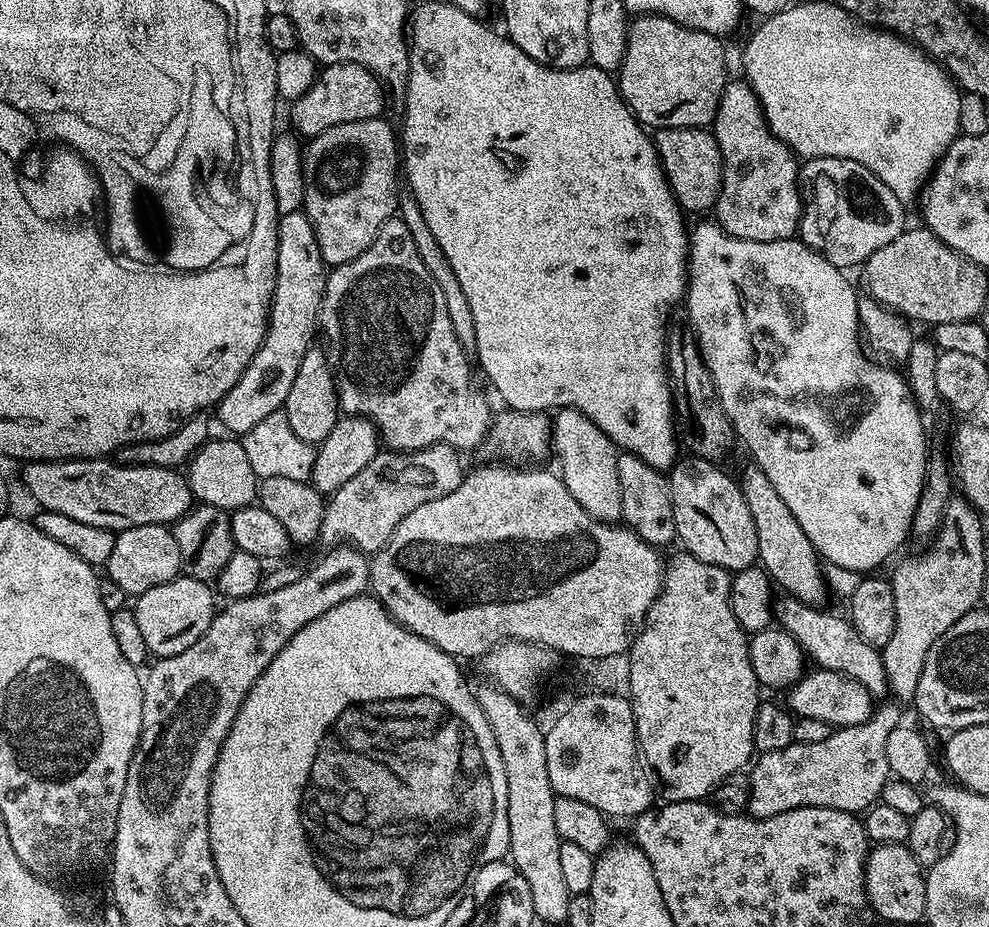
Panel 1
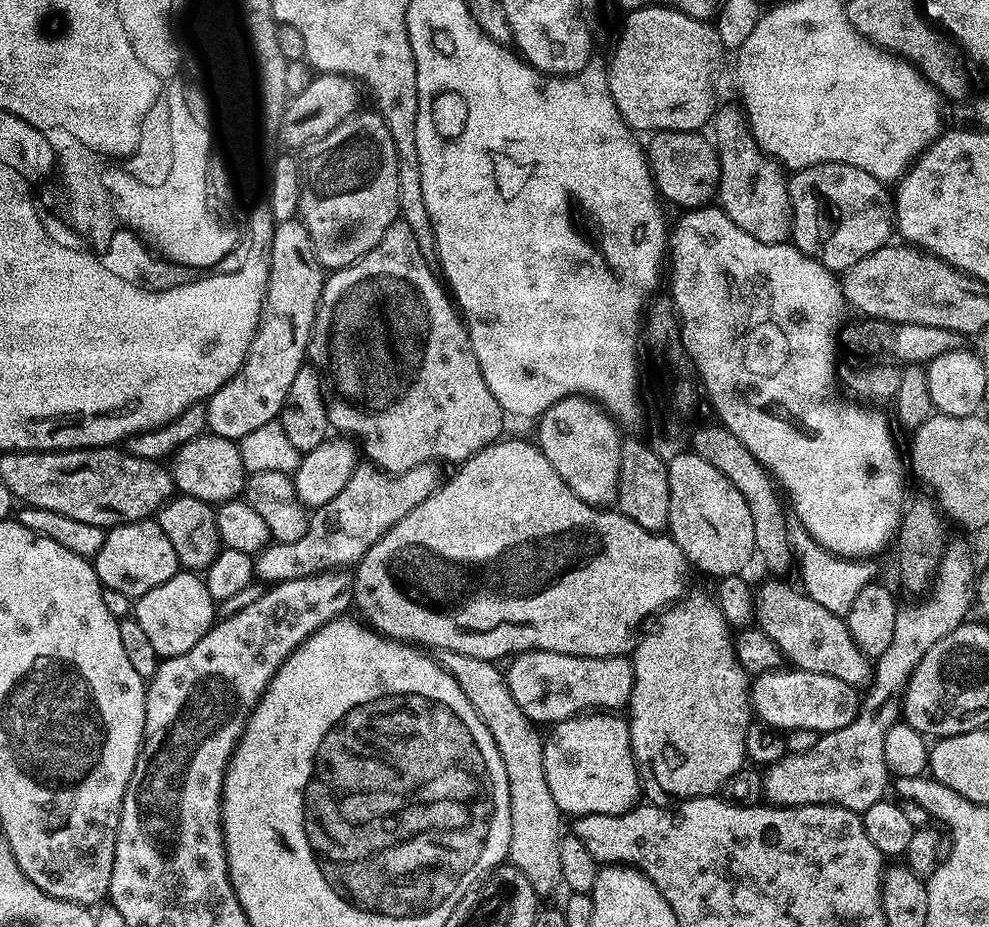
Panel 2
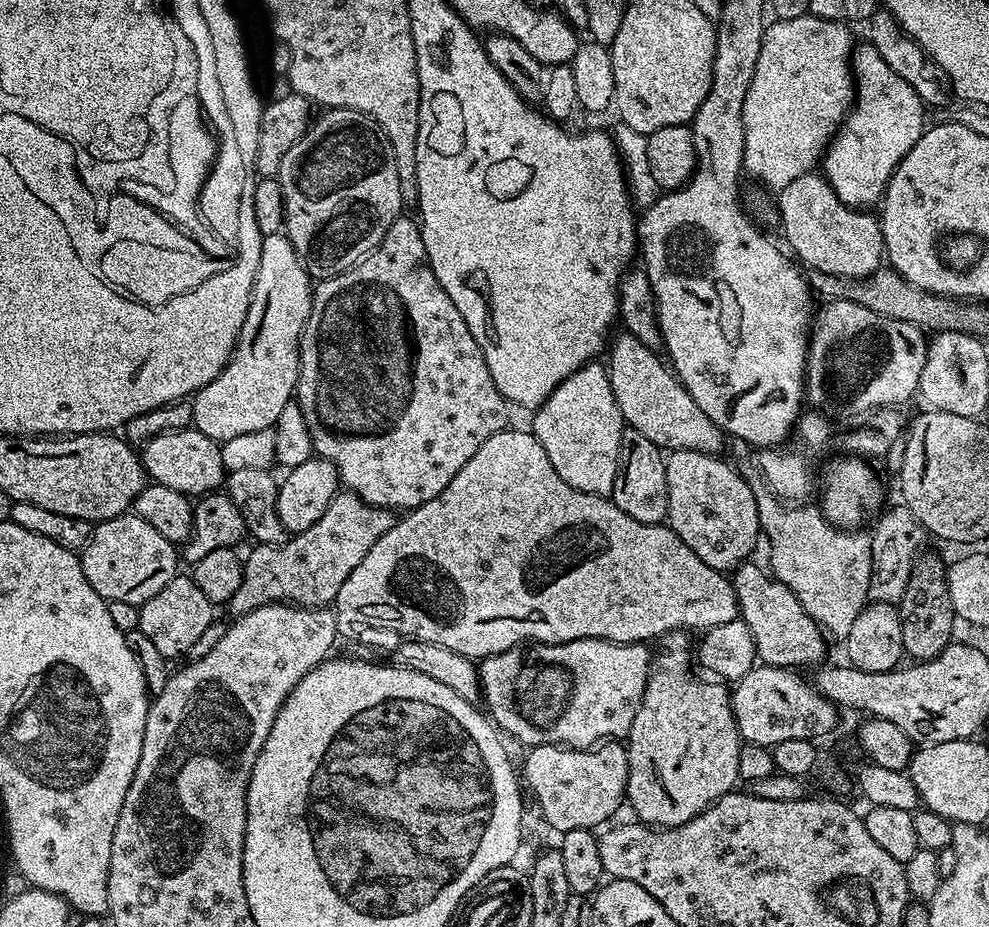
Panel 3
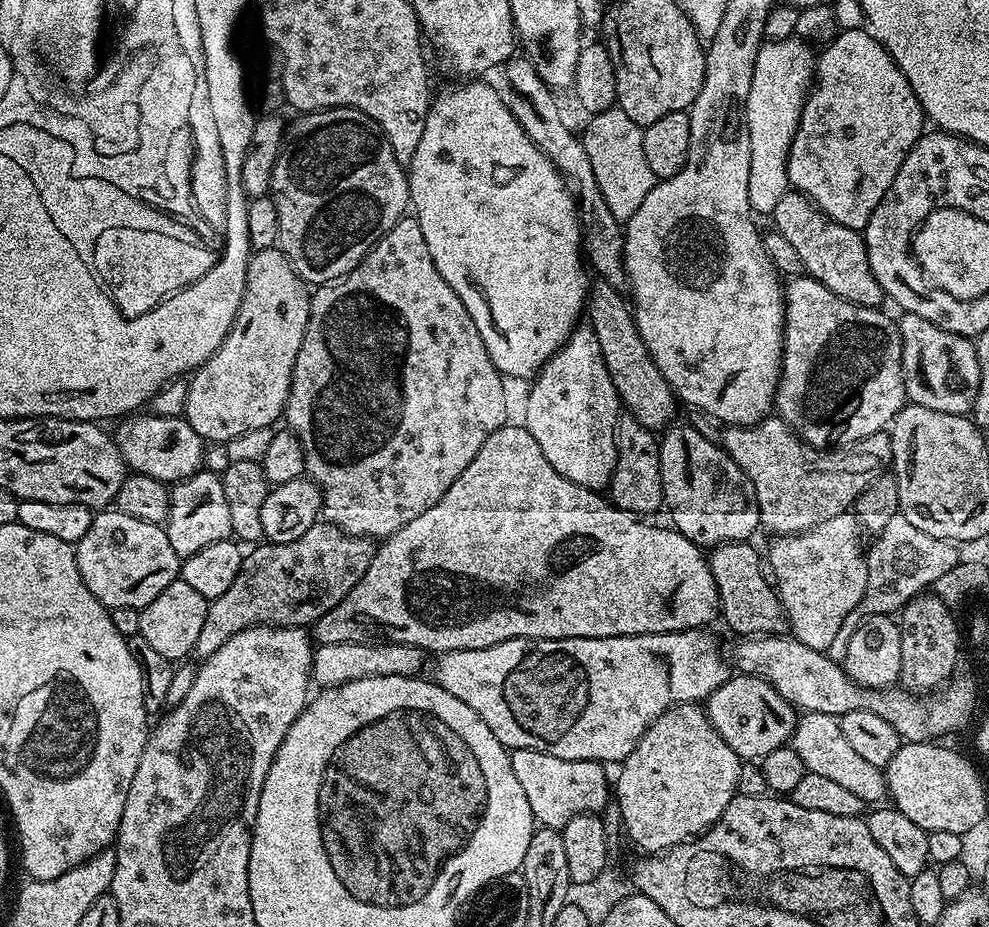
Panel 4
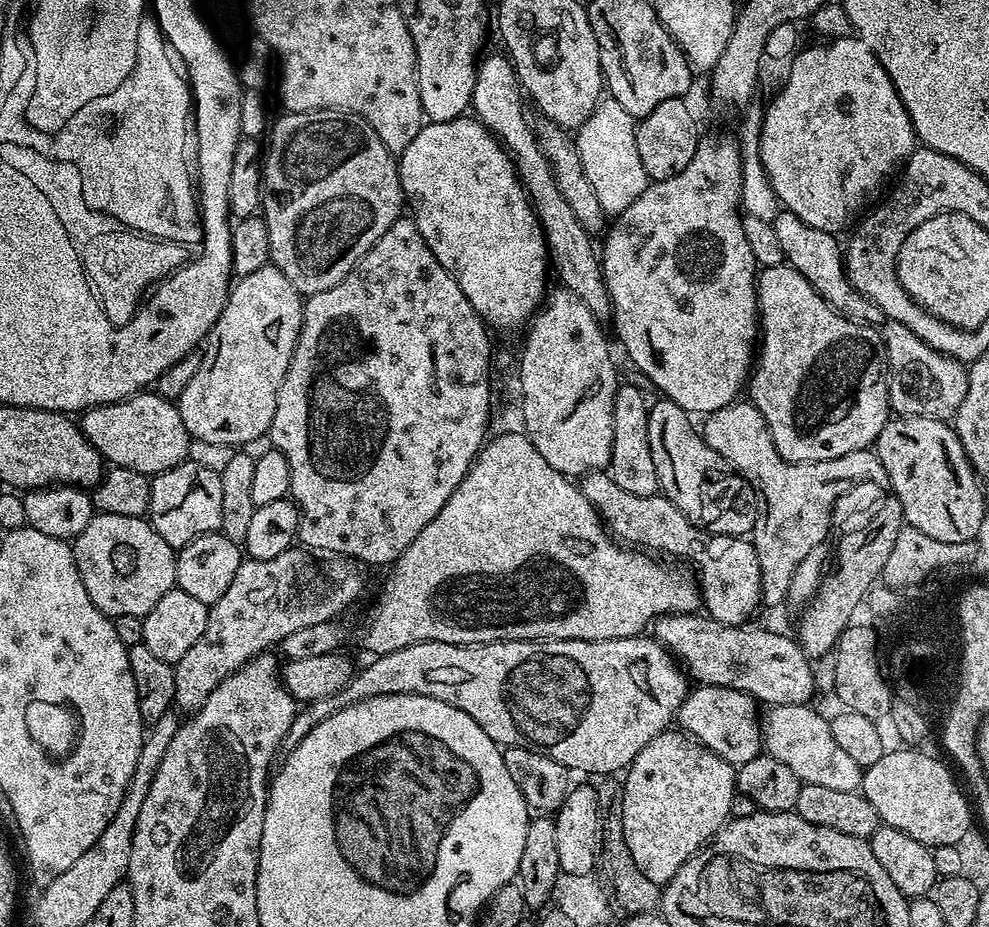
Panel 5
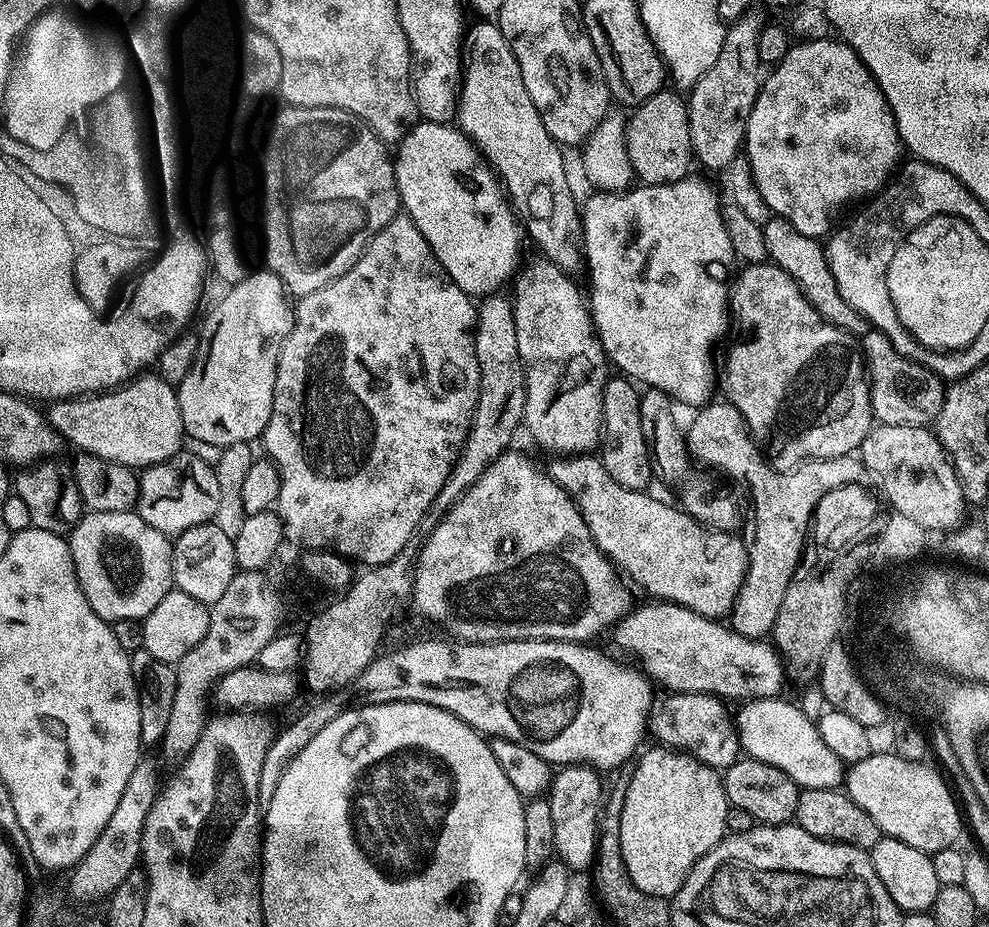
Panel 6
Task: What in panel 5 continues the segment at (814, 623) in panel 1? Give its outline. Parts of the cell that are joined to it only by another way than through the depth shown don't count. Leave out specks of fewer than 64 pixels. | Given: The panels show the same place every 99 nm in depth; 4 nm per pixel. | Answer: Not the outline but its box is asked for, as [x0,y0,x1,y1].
[578,471,762,626]

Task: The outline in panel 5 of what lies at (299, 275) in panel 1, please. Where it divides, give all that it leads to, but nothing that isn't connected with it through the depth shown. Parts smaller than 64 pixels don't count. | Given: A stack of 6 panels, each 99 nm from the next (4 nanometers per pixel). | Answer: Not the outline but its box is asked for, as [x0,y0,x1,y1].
[178,262,303,446]

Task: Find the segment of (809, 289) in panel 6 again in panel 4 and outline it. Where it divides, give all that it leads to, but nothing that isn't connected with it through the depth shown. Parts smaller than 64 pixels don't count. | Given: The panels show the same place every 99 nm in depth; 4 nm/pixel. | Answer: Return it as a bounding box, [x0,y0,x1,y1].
[770,190,885,308]

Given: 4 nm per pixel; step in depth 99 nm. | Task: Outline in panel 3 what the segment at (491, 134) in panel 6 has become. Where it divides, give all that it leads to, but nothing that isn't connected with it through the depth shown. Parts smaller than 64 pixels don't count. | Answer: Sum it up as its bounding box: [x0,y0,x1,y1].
[606,331,726,453]

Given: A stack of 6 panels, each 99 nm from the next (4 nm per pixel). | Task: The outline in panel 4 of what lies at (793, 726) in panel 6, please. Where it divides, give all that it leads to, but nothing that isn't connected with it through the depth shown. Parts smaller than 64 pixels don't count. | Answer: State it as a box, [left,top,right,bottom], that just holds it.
[790,712,888,806]

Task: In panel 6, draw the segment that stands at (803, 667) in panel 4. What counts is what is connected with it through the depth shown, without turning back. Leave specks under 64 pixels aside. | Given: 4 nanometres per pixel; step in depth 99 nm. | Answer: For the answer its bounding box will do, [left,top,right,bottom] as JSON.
[614,602,786,702]

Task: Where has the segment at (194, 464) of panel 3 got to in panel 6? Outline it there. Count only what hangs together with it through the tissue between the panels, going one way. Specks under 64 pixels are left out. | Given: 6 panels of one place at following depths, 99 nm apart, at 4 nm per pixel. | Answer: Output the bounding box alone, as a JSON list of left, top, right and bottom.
[46,374,185,470]

